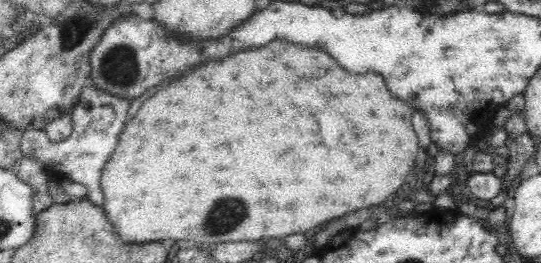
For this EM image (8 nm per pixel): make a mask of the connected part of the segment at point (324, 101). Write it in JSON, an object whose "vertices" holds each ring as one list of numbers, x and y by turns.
{"vertices":[[271,41,267,47,257,51,243,51,239,55,227,57,223,61,207,63,197,73,189,73,175,81,175,85,167,85,159,89,153,97,149,97,135,117,122,129,117,149,113,151,101,174,101,189,105,196,103,209,109,221,115,225,115,231,123,242,144,244,163,242,167,239,180,241,183,244,208,246,223,244,225,241,259,241,265,237,285,237,293,233,305,233,319,223,329,219,349,215,351,211,329,211,333,205,341,205,341,209,363,209,369,205,383,203,391,193,395,193,401,185,409,169,415,165,415,157,419,153,419,139,411,127,411,107,403,101,395,99,383,79,377,73,367,75,351,75,337,65,333,57,329,57,323,49,309,49,291,45,287,41]]}

